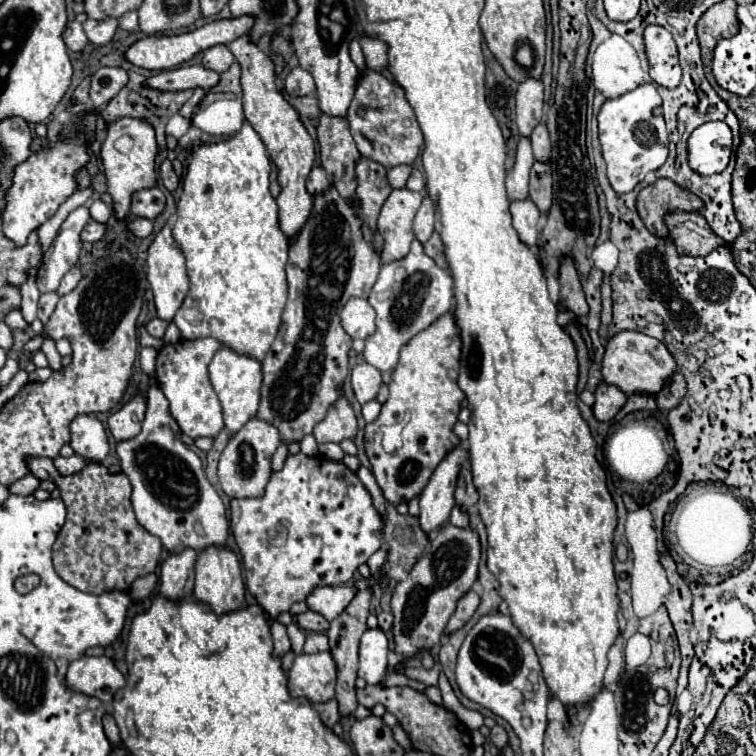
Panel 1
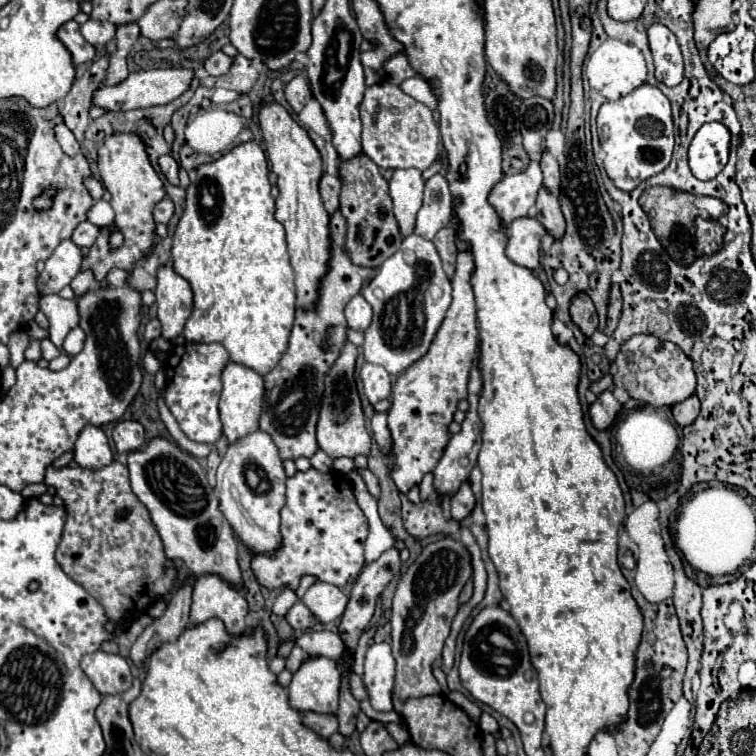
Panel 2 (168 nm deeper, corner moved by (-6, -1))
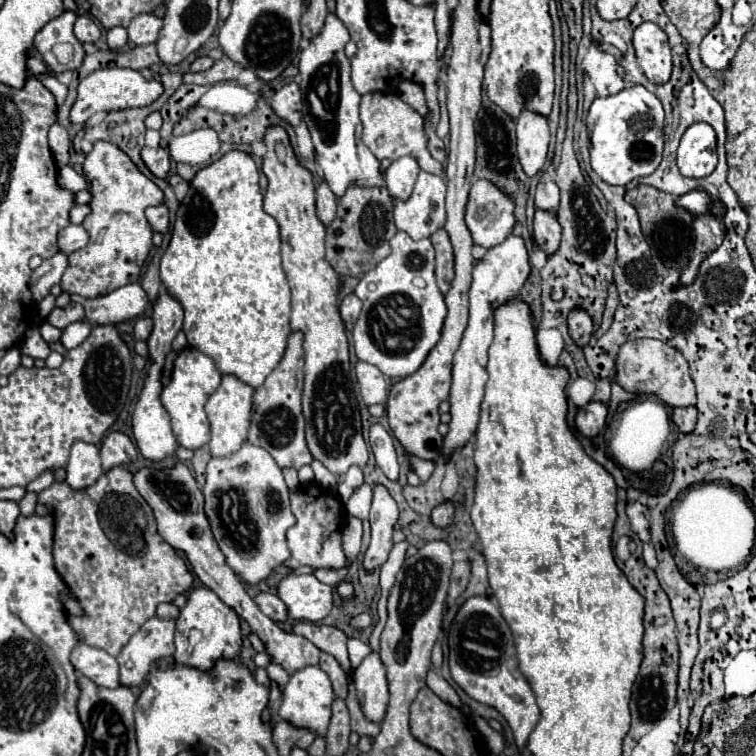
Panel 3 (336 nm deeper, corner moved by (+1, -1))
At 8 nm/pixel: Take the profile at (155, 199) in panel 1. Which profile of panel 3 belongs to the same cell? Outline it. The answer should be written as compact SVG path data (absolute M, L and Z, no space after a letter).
M163 203L155 205L155 207L147 207L145 215L147 215L147 221L151 223L153 231L159 231L159 233L167 231L167 227L169 227L169 215L167 215L167 207Z

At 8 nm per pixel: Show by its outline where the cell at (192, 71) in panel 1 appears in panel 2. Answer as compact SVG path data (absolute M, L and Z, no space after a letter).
M148 69L148 71L132 71L128 77L116 85L106 85L96 89L96 95L92 95L92 105L102 107L104 111L130 111L140 107L154 107L154 105L166 105L180 97L194 73L190 69Z

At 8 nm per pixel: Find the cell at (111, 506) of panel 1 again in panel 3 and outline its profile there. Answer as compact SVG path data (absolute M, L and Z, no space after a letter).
M113 467L105 471L97 483L85 487L83 491L71 489L65 481L53 481L51 487L39 493L39 503L53 505L55 517L55 543L53 559L65 585L77 597L85 611L85 617L69 617L73 629L79 633L83 643L103 649L117 657L133 633L155 615L155 607L163 601L173 601L177 595L187 593L193 585L193 575L185 561L173 551L157 533L157 525L151 507L137 493L133 485L133 475L125 467Z

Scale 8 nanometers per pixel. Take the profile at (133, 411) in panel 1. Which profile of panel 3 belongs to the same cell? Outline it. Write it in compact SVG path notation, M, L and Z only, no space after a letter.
M121 431L109 433L103 439L103 443L101 443L101 463L103 463L103 471L107 471L107 469L111 469L115 465L127 465L127 463L135 461L137 455L139 455L137 447Z

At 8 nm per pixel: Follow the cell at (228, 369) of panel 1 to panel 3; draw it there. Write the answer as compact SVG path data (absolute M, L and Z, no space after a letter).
M223 375L221 385L217 391L209 397L205 411L211 423L211 441L209 441L209 451L213 457L217 455L229 455L237 451L245 441L247 441L247 431L249 431L249 419L251 419L251 407L253 407L253 387L239 381L233 375Z

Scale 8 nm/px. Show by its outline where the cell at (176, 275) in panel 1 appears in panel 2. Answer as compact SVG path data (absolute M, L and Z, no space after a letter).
M164 265L158 269L158 285L154 293L158 321L162 323L162 337L172 343L178 335L182 335L184 323L192 313L192 289L170 265Z

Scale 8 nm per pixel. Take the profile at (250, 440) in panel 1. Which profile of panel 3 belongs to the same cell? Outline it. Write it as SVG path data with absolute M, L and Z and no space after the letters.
M245 443L227 457L213 457L203 487L205 513L229 567L247 583L259 583L289 557L285 531L295 523L289 511L289 489L275 459L263 447Z

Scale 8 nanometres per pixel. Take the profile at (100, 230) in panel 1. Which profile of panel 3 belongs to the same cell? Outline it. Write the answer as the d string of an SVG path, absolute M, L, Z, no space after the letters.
M71 223L59 231L59 251L67 253L67 255L77 249L83 249L87 243L89 243L89 233L85 231L83 225Z

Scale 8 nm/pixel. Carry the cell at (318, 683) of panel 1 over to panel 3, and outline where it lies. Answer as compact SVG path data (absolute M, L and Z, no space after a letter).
M311 665L311 667L295 671L289 677L289 681L283 689L279 717L293 723L295 727L307 727L319 735L325 735L325 731L329 727L329 719L331 719L333 699L335 699L335 695L333 695L333 687L329 683L329 677L325 675L325 671L321 671L319 665Z

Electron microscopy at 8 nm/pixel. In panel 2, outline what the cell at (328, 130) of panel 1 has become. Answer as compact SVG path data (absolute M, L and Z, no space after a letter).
M366 155L354 157L350 161L338 163L338 173L342 177L340 193L340 213L346 219L346 255L354 265L380 267L384 259L400 249L402 233L398 229L396 217L392 215L392 199L388 195L388 181L380 175L380 169Z

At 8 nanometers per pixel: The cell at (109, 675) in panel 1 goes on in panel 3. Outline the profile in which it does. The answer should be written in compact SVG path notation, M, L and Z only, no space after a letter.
M77 645L71 653L73 667L91 679L97 687L117 689L119 683L119 663L115 657L111 657L107 651L91 647L91 645Z

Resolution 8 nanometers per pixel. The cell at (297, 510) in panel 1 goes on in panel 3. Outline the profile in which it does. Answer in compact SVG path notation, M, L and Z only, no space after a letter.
M305 483L291 493L291 513L297 523L287 529L287 545L291 557L283 563L289 569L307 565L311 569L343 569L347 555L343 551L343 521L345 509L335 489L325 489L319 483Z

